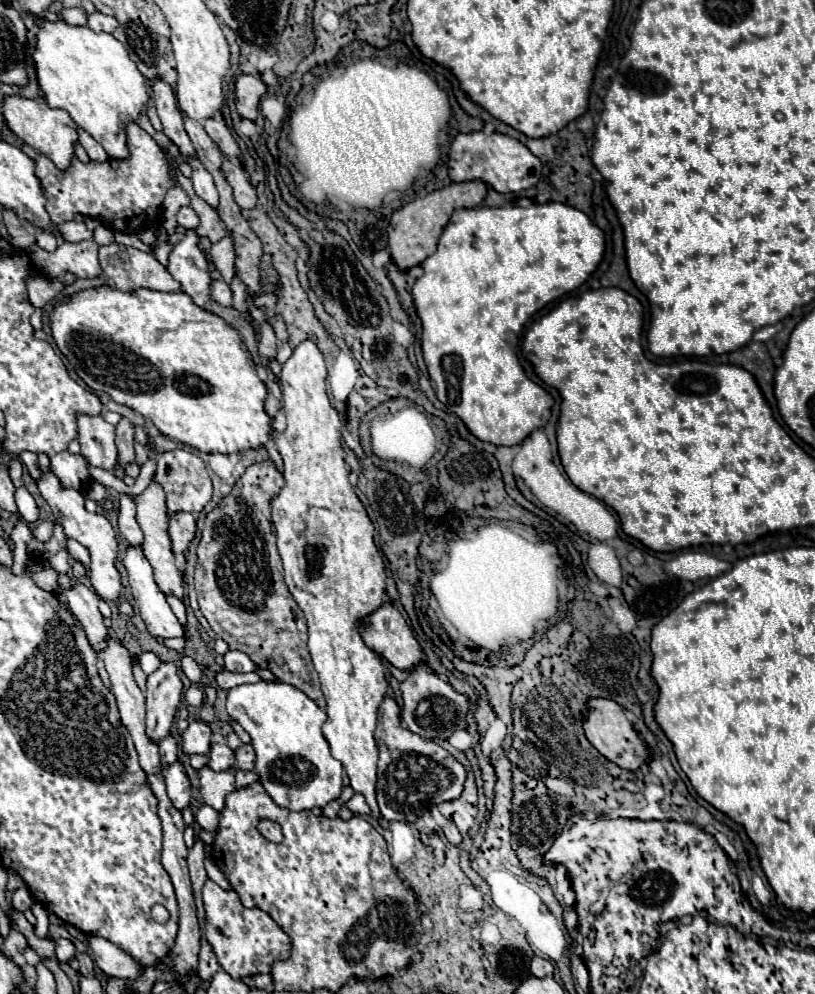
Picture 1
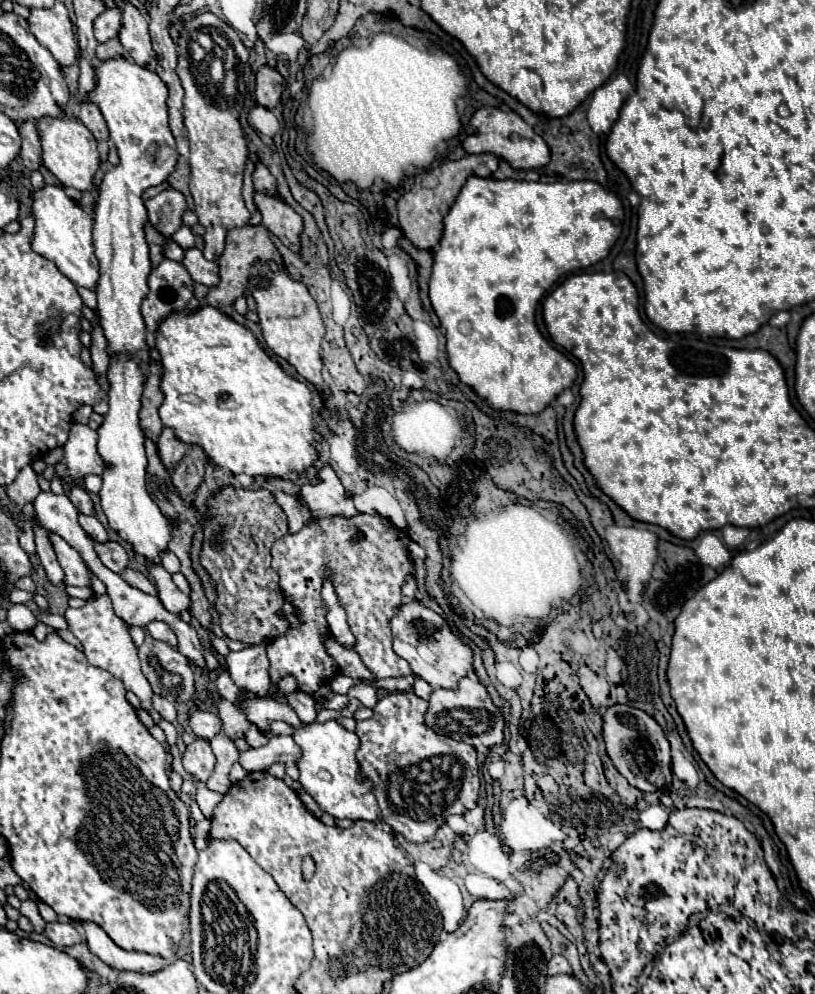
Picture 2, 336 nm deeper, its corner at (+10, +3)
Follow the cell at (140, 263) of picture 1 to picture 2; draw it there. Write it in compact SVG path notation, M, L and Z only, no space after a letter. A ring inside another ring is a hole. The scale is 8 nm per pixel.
M162 260L148 276L148 296L142 302L142 318L150 332L172 310L186 310L194 302L194 282L180 262Z

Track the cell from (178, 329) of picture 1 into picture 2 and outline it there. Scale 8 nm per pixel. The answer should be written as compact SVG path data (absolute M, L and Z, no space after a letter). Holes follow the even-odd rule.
M198 306L194 310L174 310L170 312L162 322L158 322L158 330L156 330L156 340L154 340L154 348L158 350L160 354L160 366L162 366L162 394L164 394L164 400L158 408L158 414L160 414L160 420L166 428L172 428L174 430L174 436L178 436L178 440L182 440L184 444L198 444L206 456L216 462L218 466L222 468L228 468L230 472L244 472L248 476L282 476L282 474L288 474L288 472L302 472L306 466L310 466L318 454L316 450L312 448L312 442L314 442L314 422L312 422L312 406L310 406L310 390L306 384L290 378L266 352L264 348L258 344L258 340L254 338L254 334L244 328L242 324L234 322L232 318L228 318L226 314L222 314L220 310L216 310L214 306ZM184 394L194 394L196 398L200 400L182 400L180 396Z

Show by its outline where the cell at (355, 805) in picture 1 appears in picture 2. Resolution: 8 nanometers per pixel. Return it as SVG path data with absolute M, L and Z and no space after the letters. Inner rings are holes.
M390 692L372 708L372 718L356 722L356 734L360 738L360 748L356 752L356 760L360 764L358 780L372 782L374 796L382 812L382 822L390 824L410 842L430 840L438 826L444 824L446 816L462 814L474 808L480 790L480 766L476 762L476 750L464 742L456 742L430 730L422 716L426 708L428 702L418 698L414 692Z

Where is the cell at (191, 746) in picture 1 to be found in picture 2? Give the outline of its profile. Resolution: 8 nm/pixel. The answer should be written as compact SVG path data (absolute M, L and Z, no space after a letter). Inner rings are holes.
M196 710L196 712L190 716L190 728L192 728L192 732L194 732L198 738L210 740L210 738L214 738L214 736L222 730L222 722L220 722L220 718L218 718L214 712Z

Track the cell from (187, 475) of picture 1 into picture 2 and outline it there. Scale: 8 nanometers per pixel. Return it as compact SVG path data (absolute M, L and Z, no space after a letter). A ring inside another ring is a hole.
M164 428L160 438L158 438L158 454L162 456L162 464L166 464L166 468L170 468L170 472L176 468L178 460L182 460L182 456L186 456L188 446L182 444L180 440L176 440L176 436L172 434L170 428Z

